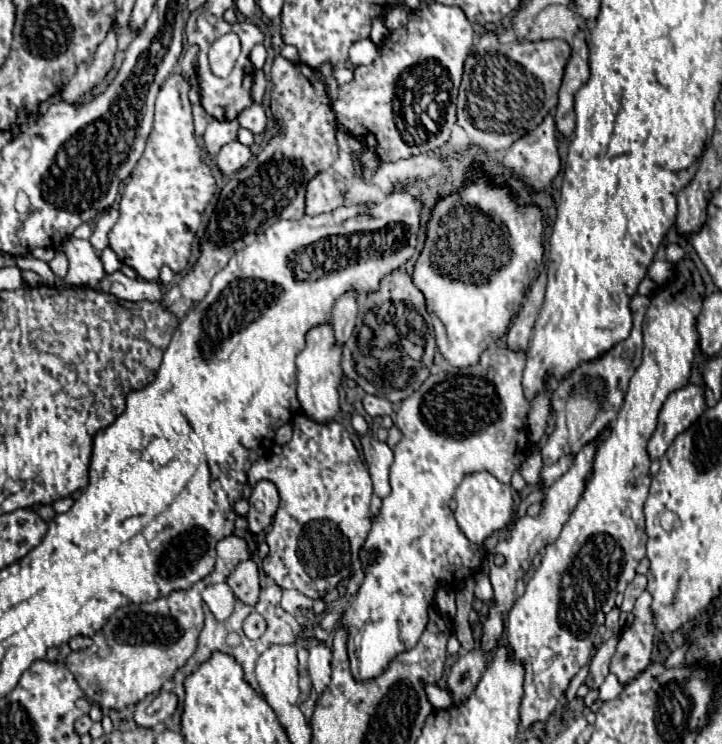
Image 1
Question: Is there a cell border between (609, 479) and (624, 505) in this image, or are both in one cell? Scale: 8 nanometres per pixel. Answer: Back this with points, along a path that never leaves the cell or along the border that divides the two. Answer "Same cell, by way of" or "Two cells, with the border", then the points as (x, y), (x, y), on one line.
Same cell, by way of (616, 493)

